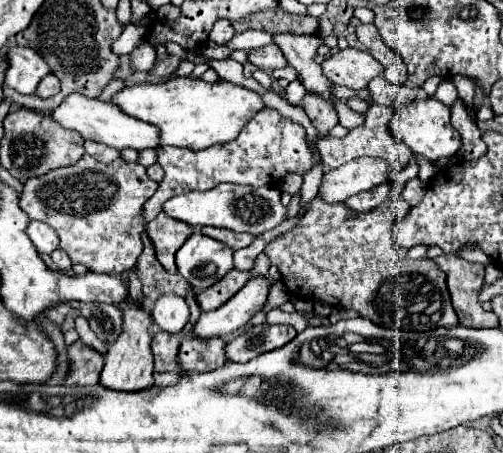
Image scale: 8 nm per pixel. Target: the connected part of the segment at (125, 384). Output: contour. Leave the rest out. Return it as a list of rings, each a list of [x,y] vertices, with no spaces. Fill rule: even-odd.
[[[130,298],[120,302],[118,308],[124,314],[124,324],[122,324],[120,336],[108,344],[106,364],[104,364],[104,370],[100,374],[100,384],[106,388],[114,388],[114,390],[142,390],[142,388],[154,384],[152,350],[150,350],[150,342],[154,336],[150,332],[150,326],[154,324],[152,314],[144,304],[136,304]]]

